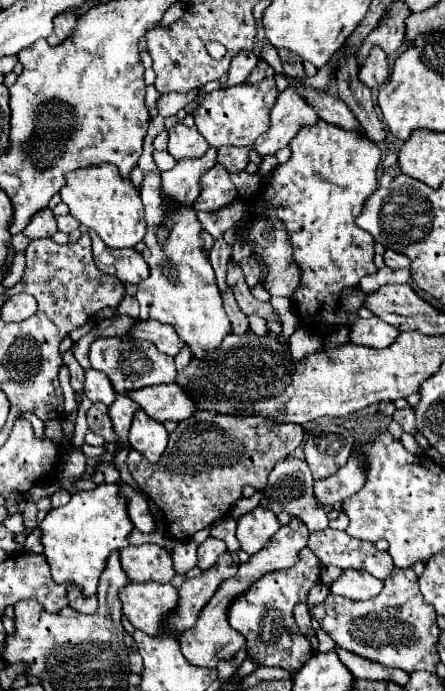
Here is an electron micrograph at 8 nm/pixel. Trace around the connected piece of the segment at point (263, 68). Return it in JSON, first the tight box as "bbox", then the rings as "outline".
{"bbox":[247,61,273,83],"outline":[[[259,61],[257,71],[247,79],[247,83],[257,83],[259,79],[265,79],[265,77],[269,77],[269,75],[273,75],[273,67],[271,67],[269,63],[265,63],[265,61]]]}

